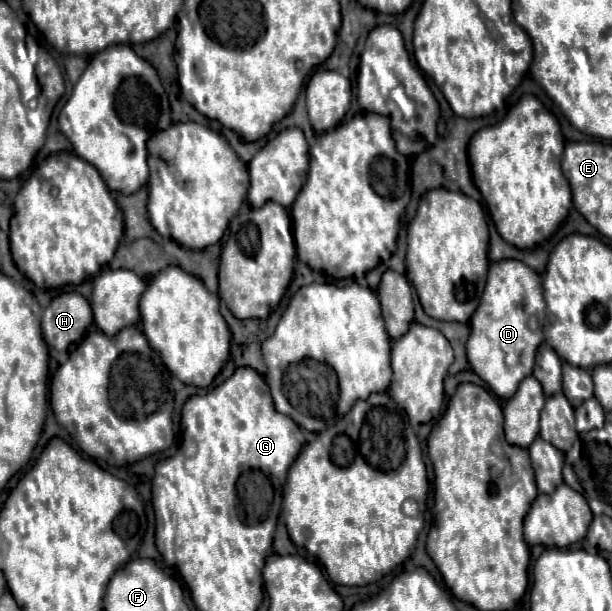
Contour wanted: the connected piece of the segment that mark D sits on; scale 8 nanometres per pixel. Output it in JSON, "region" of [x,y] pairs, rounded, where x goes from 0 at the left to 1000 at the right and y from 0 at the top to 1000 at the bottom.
{"region":[[[817,426],[801,432],[794,475],[768,524],[761,576],[771,606],[814,651],[827,655],[840,648],[853,619],[869,612],[876,570],[887,560],[889,514],[892,494],[886,484],[886,455],[876,442],[850,426]]]}

